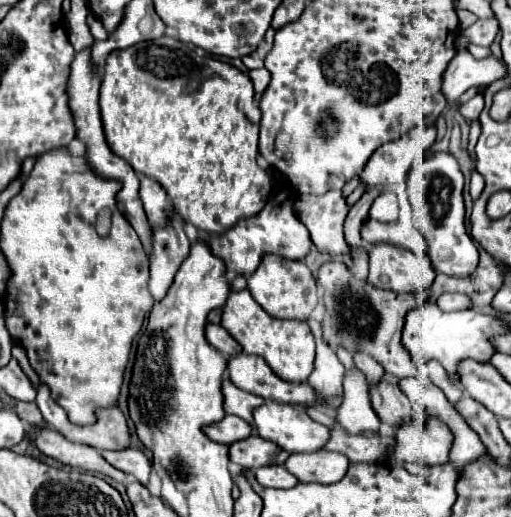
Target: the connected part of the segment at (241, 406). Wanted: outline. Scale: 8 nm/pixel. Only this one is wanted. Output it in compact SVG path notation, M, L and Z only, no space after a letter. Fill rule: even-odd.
M224 379L224 411L238 415L240 419L246 419L252 425L252 429L254 429L252 413L262 403L264 403L264 399L260 399L258 395L244 393L234 383L230 383L230 379Z

